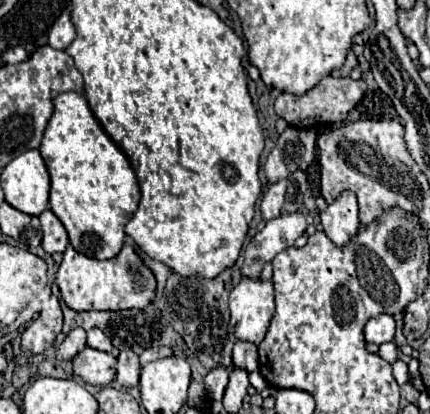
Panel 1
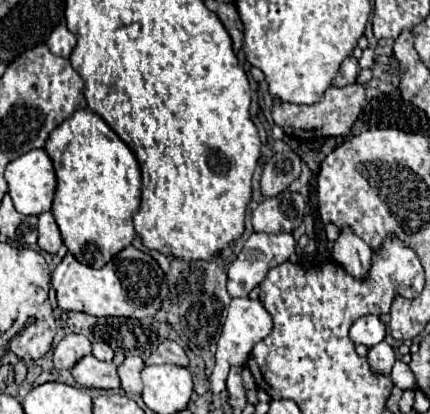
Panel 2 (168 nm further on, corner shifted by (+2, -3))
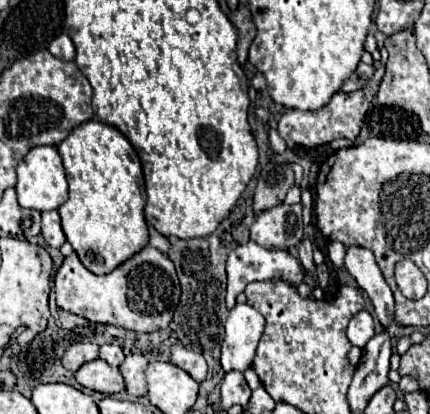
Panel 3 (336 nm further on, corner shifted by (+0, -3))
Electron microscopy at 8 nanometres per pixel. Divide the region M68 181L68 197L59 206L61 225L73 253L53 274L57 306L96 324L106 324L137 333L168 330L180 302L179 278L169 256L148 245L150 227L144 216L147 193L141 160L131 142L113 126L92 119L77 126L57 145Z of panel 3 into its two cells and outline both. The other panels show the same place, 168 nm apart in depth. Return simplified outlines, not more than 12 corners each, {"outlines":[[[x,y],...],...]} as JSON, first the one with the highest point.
{"outlines":[[[96,118],[57,149],[58,208],[85,268],[148,246],[139,155]],[[150,245],[105,275],[73,252],[57,306],[137,333],[168,330],[181,297]]]}

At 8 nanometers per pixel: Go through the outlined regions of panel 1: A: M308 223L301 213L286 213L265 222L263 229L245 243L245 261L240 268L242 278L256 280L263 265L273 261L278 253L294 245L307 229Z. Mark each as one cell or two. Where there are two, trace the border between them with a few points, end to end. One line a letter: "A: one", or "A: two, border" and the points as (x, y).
A: one

